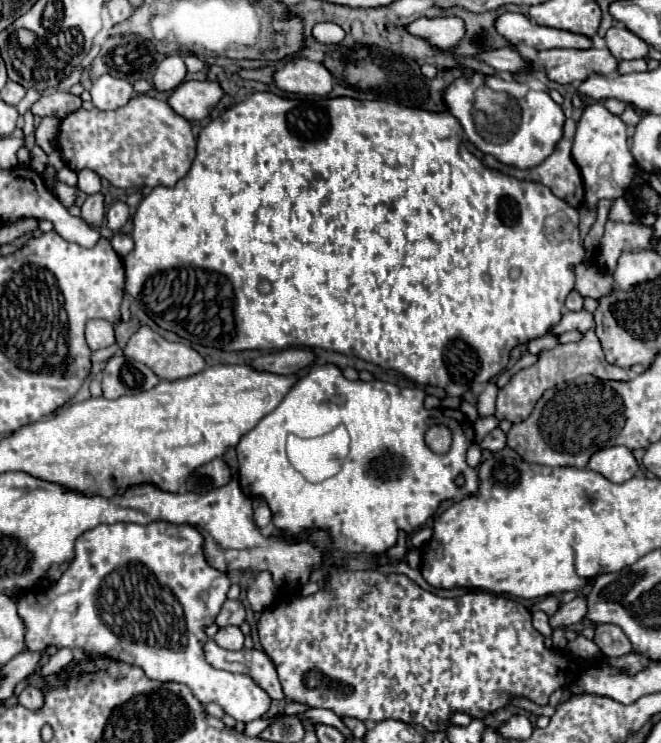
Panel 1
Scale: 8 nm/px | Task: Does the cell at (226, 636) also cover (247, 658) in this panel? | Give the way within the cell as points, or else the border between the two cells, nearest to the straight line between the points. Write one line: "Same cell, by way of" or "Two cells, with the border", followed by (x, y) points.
Two cells, with the border (212, 638), (212, 640), (219, 647), (222, 647), (223, 649), (228, 649), (229, 651), (239, 651), (239, 649), (243, 649), (244, 647)

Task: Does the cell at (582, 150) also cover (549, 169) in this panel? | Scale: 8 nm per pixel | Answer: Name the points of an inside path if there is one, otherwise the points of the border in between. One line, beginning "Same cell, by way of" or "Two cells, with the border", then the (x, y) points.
Two cells, with the border (576, 123), (571, 153), (573, 161), (575, 161), (581, 172), (586, 202)

